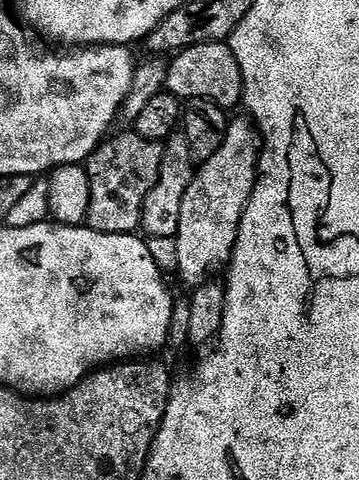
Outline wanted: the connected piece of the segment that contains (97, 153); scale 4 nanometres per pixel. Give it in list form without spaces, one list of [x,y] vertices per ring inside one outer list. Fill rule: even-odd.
[[[135,133],[114,135],[105,138],[86,161],[86,170],[92,179],[86,223],[98,233],[131,235],[141,230],[144,202],[158,181],[164,149],[157,140],[143,139]]]

